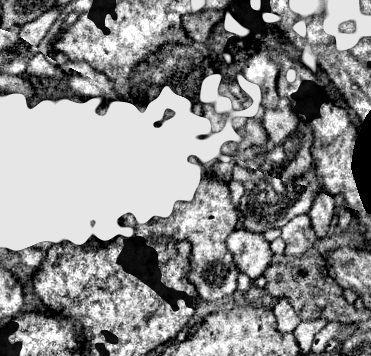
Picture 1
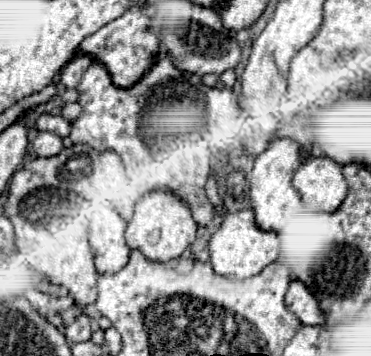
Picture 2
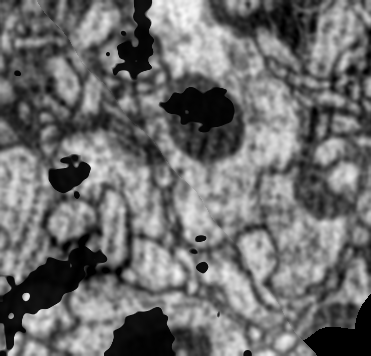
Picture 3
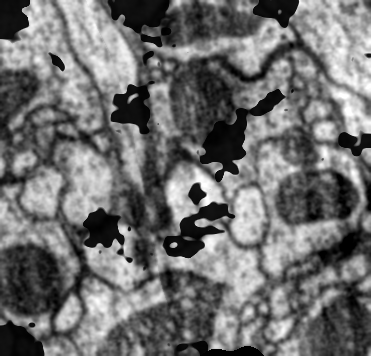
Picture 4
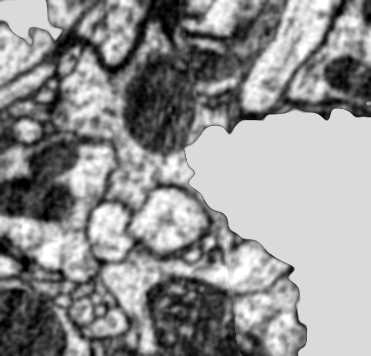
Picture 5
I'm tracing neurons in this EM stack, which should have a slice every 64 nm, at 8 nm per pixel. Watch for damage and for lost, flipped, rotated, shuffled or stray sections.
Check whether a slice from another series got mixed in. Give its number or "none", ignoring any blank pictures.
1

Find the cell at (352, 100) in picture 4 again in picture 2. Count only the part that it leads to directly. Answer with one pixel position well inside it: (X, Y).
(4, 153)

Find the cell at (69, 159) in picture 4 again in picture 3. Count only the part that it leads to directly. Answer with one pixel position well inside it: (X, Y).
(108, 249)

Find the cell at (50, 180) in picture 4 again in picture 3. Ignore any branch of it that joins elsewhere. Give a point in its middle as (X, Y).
(71, 220)

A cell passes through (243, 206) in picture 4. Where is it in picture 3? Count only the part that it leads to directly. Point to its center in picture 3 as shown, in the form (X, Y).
(255, 254)

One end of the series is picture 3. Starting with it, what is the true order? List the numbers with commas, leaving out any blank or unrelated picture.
3, 5, 2, 4

